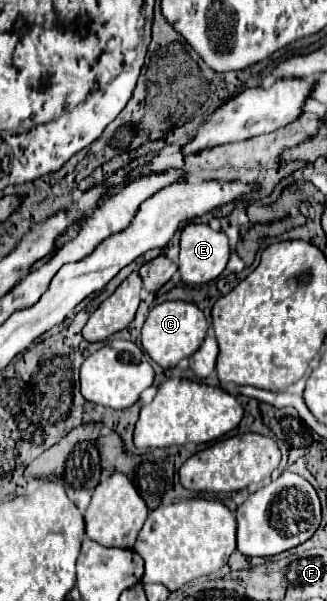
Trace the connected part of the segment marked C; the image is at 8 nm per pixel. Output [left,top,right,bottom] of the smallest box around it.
[141,302,209,368]

